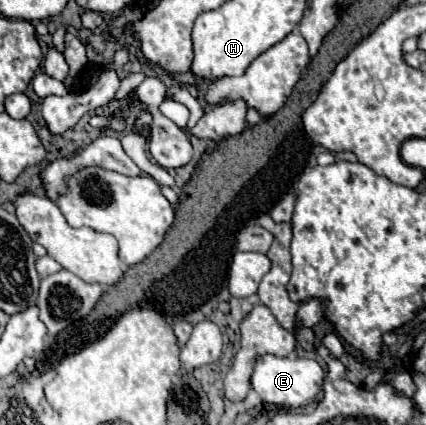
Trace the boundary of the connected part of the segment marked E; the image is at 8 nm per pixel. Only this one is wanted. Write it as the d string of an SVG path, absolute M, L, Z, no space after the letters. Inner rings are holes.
M272 354L260 356L252 374L252 390L262 398L262 402L296 408L312 402L320 394L320 386L324 380L324 370L312 358L278 358Z

